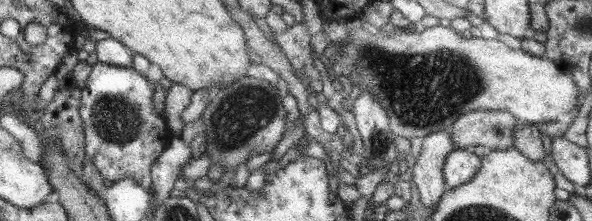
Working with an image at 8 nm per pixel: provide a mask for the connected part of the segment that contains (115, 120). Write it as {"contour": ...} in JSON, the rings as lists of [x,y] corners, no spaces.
{"contour":[[[98,62],[92,69],[87,85],[81,89],[79,115],[84,128],[85,157],[95,164],[104,179],[116,182],[132,177],[147,190],[153,184],[152,165],[173,135],[150,99],[150,81],[132,66],[116,67]]]}

